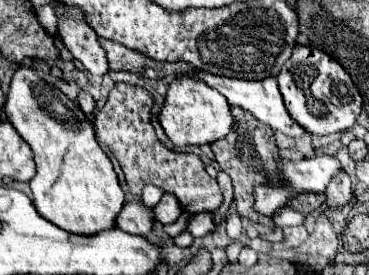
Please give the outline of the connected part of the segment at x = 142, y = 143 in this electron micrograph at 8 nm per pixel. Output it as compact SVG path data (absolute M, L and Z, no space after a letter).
M125 82L115 84L105 106L95 118L95 132L99 144L107 146L113 152L113 156L121 164L121 170L125 172L127 186L135 198L141 194L141 188L145 184L153 184L163 192L173 194L179 200L181 208L189 214L199 214L207 210L217 212L223 202L217 180L205 172L205 166L197 154L169 150L157 140L151 126L151 104L153 96L145 88Z

